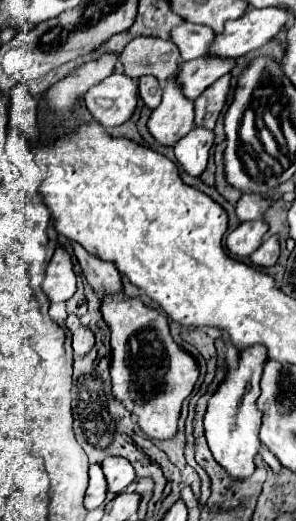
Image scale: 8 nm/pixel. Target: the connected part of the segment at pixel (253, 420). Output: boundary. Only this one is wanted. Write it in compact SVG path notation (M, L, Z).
M260 345L242 351L238 369L226 373L226 379L222 381L218 391L210 397L204 415L204 433L208 447L214 455L214 461L226 471L226 475L234 479L246 479L256 469L254 457L260 449L260 439L258 439L260 411L256 409L256 397L260 395L258 383L264 361L266 361L266 349Z

